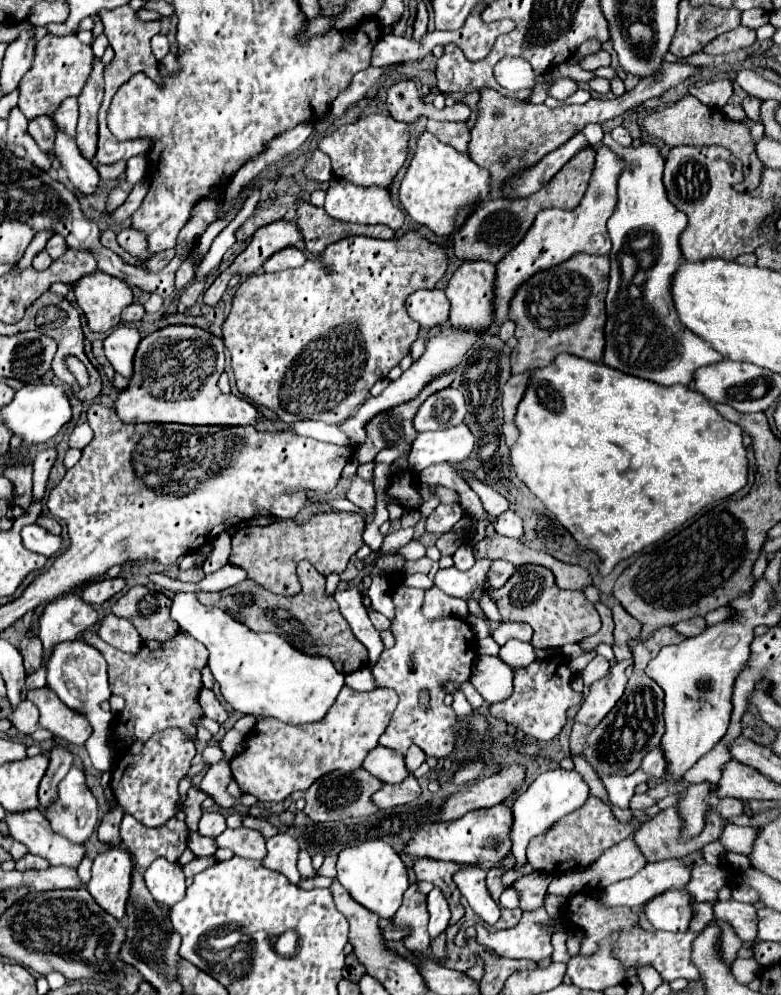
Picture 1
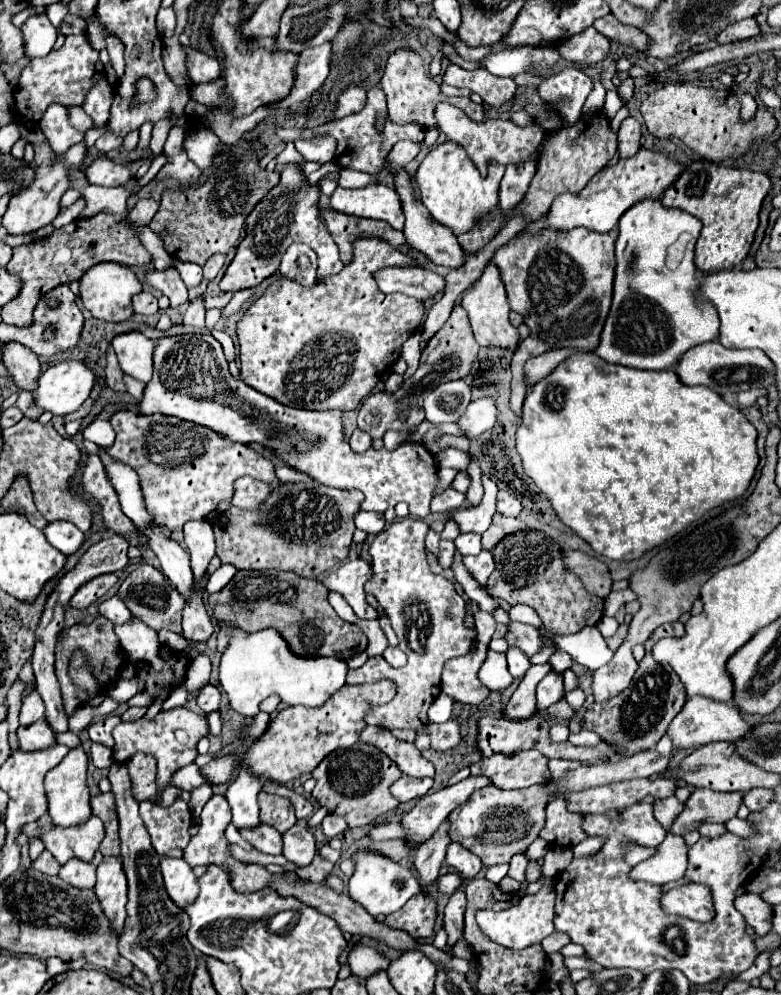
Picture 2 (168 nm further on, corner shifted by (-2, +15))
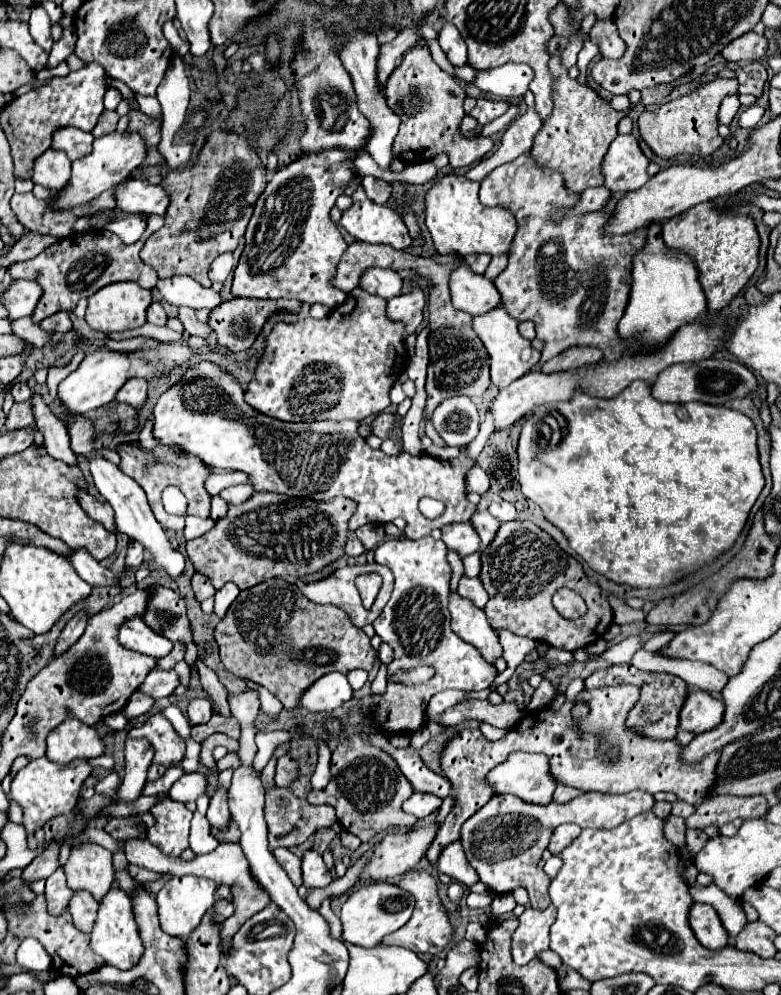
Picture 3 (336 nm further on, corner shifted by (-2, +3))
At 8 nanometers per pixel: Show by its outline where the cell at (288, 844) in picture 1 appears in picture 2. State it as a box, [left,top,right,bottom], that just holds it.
[282,825,316,867]

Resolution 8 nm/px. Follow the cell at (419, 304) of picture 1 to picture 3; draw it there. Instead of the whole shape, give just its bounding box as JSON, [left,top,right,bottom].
[358,269,402,299]

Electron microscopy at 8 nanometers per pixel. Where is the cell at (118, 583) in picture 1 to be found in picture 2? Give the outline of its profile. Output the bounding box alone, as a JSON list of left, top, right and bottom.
[70,573,118,609]

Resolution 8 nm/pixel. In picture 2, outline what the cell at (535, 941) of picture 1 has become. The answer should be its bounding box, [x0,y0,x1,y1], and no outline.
[476,885,554,949]

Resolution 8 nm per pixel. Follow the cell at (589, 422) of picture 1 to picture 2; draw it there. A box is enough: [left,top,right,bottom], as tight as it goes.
[516,353,756,561]

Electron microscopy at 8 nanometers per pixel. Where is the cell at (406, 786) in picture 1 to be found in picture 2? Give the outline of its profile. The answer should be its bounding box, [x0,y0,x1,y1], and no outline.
[390,775,434,803]

